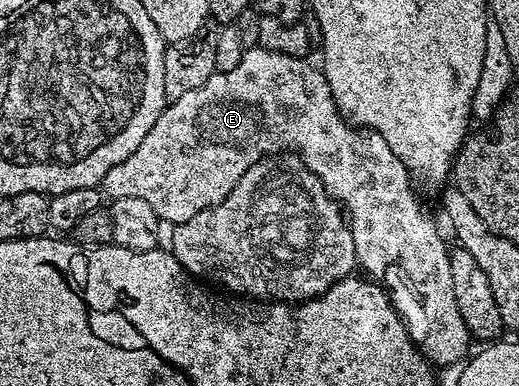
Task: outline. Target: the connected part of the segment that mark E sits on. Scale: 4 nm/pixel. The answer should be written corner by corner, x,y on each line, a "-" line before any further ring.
261,47
247,49
240,59
240,63
238,63
232,71
224,71
223,73
215,72
208,79
208,83
204,83
204,87
196,87
184,95
173,98
173,100
167,104
166,108
162,110
160,119
156,119
152,131
148,131
148,135
144,135
144,143
140,143
140,147
136,147
136,151
132,151
132,155
128,155
128,159
124,159
124,163
116,163
116,167
112,167
112,171
108,171
108,175
104,175
101,188
104,190
105,196
113,199
116,197
136,195
136,199
145,199
146,202
152,206
152,211
156,211
156,215
161,220
169,221
171,225
176,226
180,223
184,223
188,219
192,219
192,215
196,215
200,211
211,209
214,205
219,205
232,191
232,187
236,187
236,183
240,183
240,175
244,175
244,171
248,171
248,167
257,165
263,160
262,145
278,145
281,141
286,145
295,145
295,147
298,148
299,155
302,156
303,163
322,180
323,187
331,193
329,196
333,198
339,206
342,204
343,207
346,208
344,220
346,224
350,226
352,247
356,251
358,265
362,267
366,264
386,265
391,261
391,263
398,268
399,275
410,284
411,291
418,296
418,301
422,304
422,317
426,320
426,338
420,341
420,348
422,352
426,354
427,361
434,367
457,365
465,362
468,354
471,352
470,345
472,346
472,338
468,327
464,323
464,319
460,315
460,307
456,307
456,295
452,288
450,249
448,245
442,242
442,237
438,234
437,223
426,214
425,207
418,202
418,197
414,194
414,188
416,188
415,182
412,180
410,173
406,170
406,165
392,151
392,147
388,147
388,143
384,143
384,139
380,134
347,121
346,118
339,113
336,103
334,102
332,91
326,82
326,76
322,73
321,68
319,68
317,64
309,65
306,60
307,58
305,56
293,57
292,55
280,55
278,51
268,51

